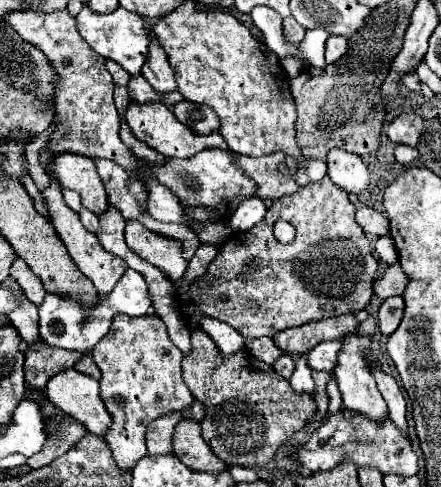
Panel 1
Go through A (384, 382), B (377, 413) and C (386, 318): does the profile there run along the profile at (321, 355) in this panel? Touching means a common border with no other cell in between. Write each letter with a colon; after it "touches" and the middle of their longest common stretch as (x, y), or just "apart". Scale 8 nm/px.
A: apart
B: touches (338, 355)
C: apart

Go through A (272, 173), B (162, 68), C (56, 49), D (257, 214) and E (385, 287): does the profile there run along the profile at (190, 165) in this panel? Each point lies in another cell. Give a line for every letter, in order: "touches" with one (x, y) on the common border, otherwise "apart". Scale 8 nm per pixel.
A: touches (244, 174)
B: apart
C: touches (164, 184)
D: touches (237, 204)
E: apart

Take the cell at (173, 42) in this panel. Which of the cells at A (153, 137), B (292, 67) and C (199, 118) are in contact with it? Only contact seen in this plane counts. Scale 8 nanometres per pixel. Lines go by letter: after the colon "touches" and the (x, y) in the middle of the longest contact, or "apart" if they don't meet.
A: touches (225, 140)
B: touches (283, 69)
C: touches (208, 106)

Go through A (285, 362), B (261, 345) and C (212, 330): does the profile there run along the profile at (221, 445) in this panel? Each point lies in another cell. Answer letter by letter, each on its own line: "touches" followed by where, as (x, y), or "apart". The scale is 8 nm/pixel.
A: touches (278, 373)
B: touches (256, 357)
C: touches (216, 343)

